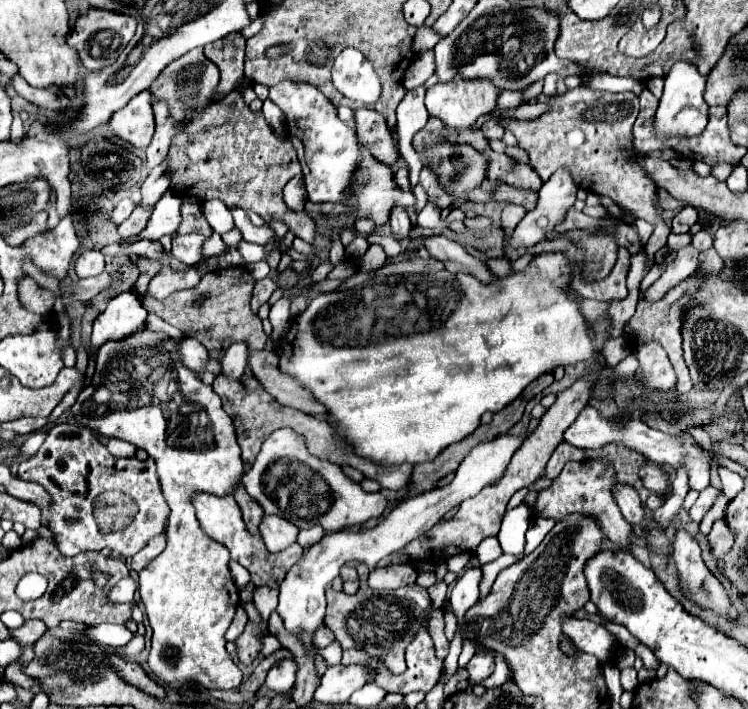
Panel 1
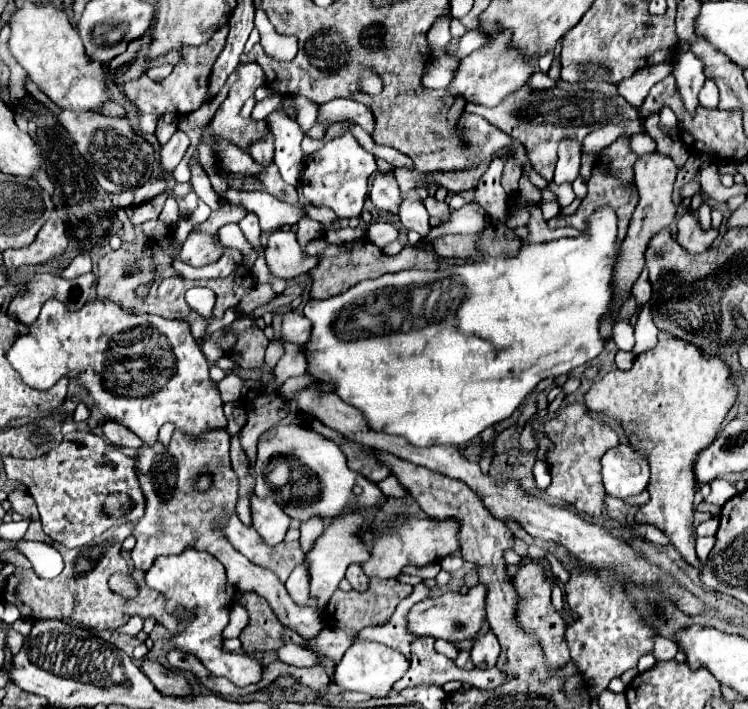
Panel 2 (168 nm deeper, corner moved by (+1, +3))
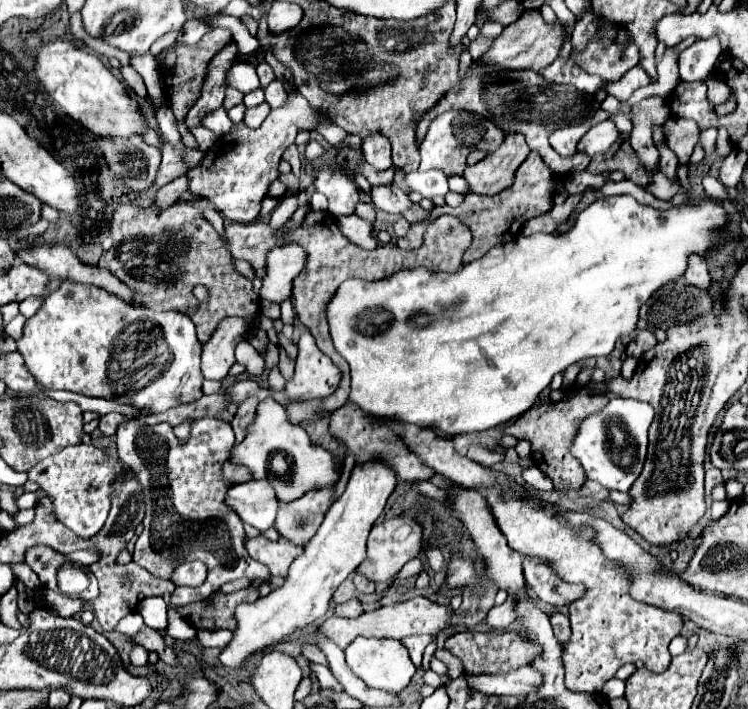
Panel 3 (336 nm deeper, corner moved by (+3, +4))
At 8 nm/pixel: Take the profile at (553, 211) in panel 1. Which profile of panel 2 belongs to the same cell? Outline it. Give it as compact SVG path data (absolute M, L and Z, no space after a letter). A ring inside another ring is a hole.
M563 140L559 144L559 162L555 170L555 184L573 182L579 174L579 162L581 162L581 148L577 140Z

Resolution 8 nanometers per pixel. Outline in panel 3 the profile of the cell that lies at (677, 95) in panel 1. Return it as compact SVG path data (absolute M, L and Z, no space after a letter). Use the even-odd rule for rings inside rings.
M697 39L689 49L679 55L679 77L681 81L705 81L717 57L721 55L721 45L717 39Z

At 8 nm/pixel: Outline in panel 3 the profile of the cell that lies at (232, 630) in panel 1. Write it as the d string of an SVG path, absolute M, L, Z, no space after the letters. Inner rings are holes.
M247 587L241 589L237 593L215 593L209 597L209 601L197 601L185 607L177 607L177 611L191 623L195 625L195 629L209 629L209 631L217 631L217 629L229 629L235 631L237 621L235 621L235 609L241 603L253 603L257 601L257 589L255 587Z

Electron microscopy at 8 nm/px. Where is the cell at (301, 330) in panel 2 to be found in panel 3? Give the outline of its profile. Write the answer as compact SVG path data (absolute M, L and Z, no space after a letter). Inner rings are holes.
M307 329L301 333L297 349L295 373L285 383L285 397L289 401L327 397L339 385L341 371L337 371L331 359L317 349L315 339Z

